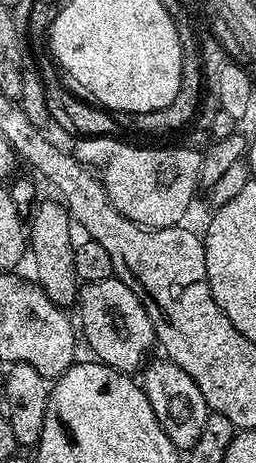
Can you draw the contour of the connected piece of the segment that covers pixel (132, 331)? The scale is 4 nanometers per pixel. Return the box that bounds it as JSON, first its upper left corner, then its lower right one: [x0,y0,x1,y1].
[75,277,155,373]

